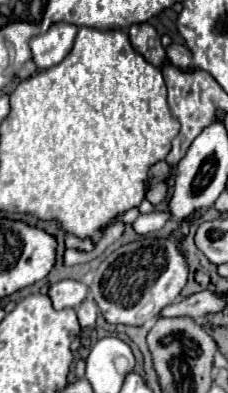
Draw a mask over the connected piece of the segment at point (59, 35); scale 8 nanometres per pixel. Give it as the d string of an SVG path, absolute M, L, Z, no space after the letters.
M53 24L45 34L33 36L29 46L33 52L33 62L39 70L47 70L65 60L71 52L77 36L77 28L71 24Z

